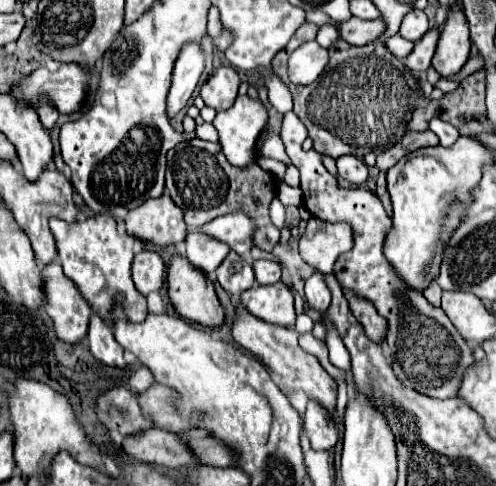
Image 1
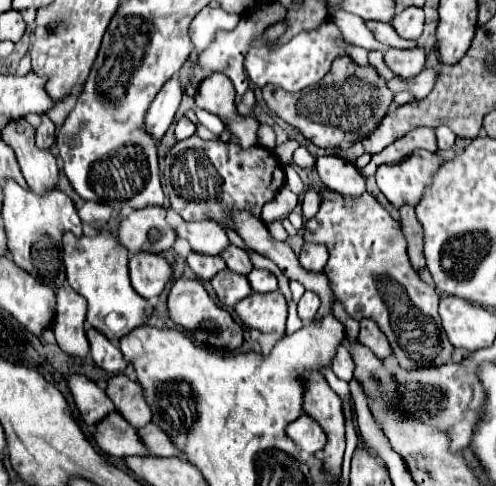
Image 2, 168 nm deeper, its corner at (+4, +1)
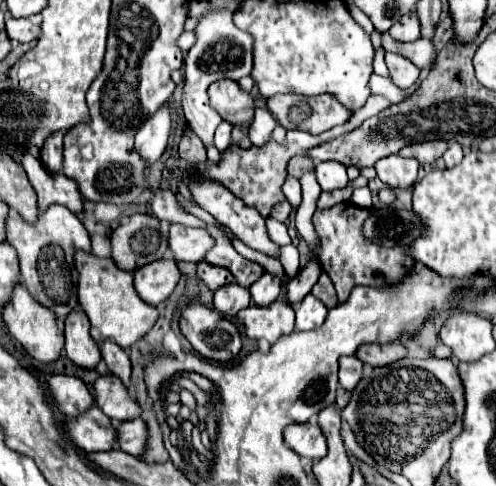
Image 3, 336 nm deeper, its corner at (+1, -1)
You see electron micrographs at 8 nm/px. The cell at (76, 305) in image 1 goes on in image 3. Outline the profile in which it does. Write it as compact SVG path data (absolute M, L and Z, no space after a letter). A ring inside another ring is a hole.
M83 310L65 318L65 354L81 368L95 368L101 360L99 344L89 334L89 318Z

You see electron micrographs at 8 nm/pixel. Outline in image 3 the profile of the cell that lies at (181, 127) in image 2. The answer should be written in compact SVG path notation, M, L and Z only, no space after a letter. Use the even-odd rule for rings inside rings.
M187 126L183 130L181 142L179 142L179 156L189 160L189 162L203 162L205 160L205 148L203 142L199 140L199 136L191 130L191 126Z

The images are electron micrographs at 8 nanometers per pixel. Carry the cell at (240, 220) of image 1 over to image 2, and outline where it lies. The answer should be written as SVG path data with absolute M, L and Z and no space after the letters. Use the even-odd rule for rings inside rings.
M210 220L184 222L176 226L176 236L188 240L190 248L198 254L220 254L230 244L222 226Z

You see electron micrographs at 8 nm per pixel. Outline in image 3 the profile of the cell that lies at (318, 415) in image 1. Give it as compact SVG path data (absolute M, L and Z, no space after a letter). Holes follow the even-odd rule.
M315 422L291 424L283 432L285 444L305 458L323 458L327 454L327 442L321 428Z

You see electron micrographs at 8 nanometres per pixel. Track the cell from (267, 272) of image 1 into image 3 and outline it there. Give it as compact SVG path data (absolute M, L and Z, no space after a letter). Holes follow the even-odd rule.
M265 272L255 284L251 284L249 292L251 292L253 304L257 304L257 306L267 306L267 304L271 304L271 302L275 302L275 300L279 298L281 282L279 282L277 276Z

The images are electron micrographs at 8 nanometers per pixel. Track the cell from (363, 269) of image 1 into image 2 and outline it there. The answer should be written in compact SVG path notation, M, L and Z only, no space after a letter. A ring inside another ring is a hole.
M320 188L320 192L324 196L324 202L318 214L304 222L304 242L324 244L328 248L330 258L324 268L324 274L328 276L334 296L344 302L346 312L358 322L362 318L372 318L378 324L378 328L386 334L398 364L406 370L422 368L422 366L440 366L450 362L450 354L454 346L448 342L440 324L440 316L438 316L440 298L434 292L434 288L426 284L412 268L406 252L406 238L402 234L400 224L368 192L362 194L360 198L342 196L326 188Z

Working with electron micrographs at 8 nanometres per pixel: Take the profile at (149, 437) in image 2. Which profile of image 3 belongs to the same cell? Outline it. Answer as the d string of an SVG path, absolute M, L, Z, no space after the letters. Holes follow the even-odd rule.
M141 418L119 424L119 450L133 456L143 456L147 448L147 438L149 430Z

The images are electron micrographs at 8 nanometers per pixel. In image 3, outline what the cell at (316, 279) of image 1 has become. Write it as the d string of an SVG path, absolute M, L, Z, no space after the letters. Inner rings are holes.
M307 294L295 308L295 314L297 314L297 322L295 322L297 330L313 330L323 324L327 316L327 308L319 298L315 298L313 294Z

